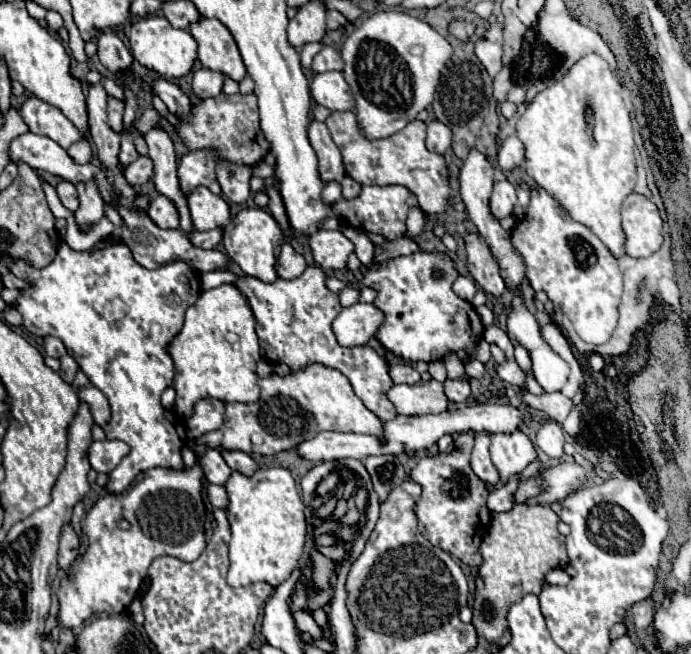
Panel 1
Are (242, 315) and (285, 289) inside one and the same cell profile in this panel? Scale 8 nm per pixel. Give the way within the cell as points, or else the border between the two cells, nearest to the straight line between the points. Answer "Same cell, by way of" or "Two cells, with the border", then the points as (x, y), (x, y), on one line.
Two cells, with the border (235, 284), (236, 288), (246, 298), (250, 310), (254, 313), (256, 321), (255, 331), (258, 335), (261, 358)

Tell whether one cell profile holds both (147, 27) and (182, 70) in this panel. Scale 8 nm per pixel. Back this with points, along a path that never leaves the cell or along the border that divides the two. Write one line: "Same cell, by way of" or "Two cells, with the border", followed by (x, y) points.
Same cell, by way of (146, 31), (166, 49)

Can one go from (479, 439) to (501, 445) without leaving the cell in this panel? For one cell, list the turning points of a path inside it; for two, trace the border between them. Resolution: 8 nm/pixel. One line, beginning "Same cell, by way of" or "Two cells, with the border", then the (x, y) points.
Two cells, with the border (489, 435), (491, 440), (491, 446), (489, 447), (491, 461), (499, 474), (499, 480), (492, 488)

